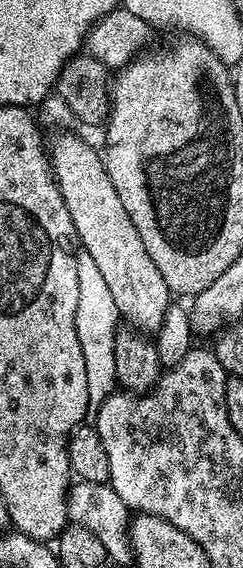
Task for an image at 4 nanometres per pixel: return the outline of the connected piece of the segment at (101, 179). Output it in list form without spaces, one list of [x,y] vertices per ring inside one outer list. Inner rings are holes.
[[[70,130],[63,131],[48,148],[50,169],[54,171],[54,180],[58,184],[60,194],[64,198],[64,206],[68,206],[68,214],[72,214],[72,226],[77,243],[85,255],[96,262],[100,275],[110,291],[110,302],[115,313],[123,316],[125,323],[131,328],[147,334],[156,334],[164,322],[164,314],[170,309],[172,293],[168,282],[156,270],[156,262],[144,250],[144,242],[136,226],[132,226],[132,218],[128,218],[128,210],[120,203],[116,195],[116,186],[112,186],[112,178],[108,178],[105,159],[90,144],[85,144]]]

